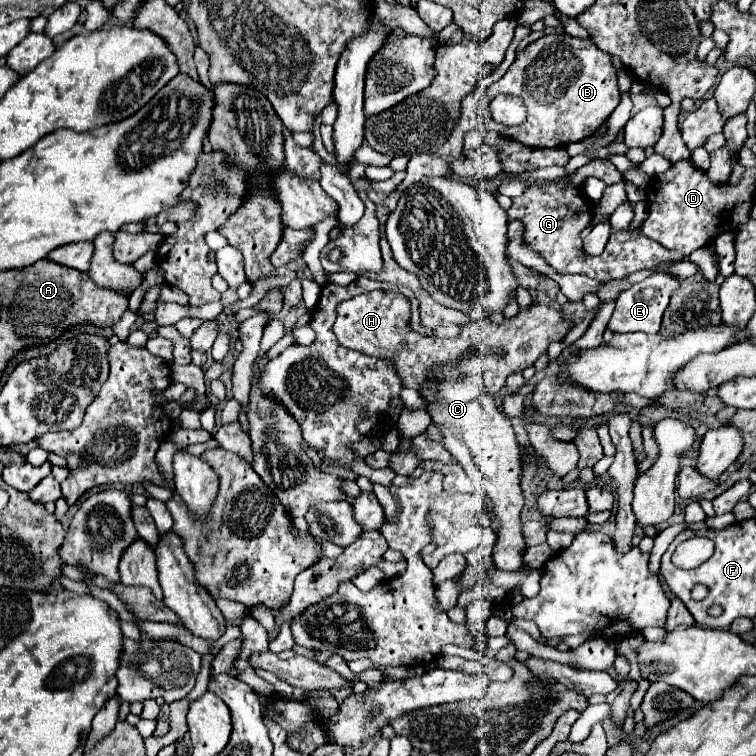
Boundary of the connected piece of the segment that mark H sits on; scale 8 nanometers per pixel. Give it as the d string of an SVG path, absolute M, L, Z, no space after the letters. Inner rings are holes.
M373 290L339 304L333 332L341 346L391 362L405 388L419 390L427 380L459 380L459 376L475 374L483 378L487 392L495 396L503 388L507 376L533 366L535 360L547 352L547 346L561 340L571 328L571 322L557 310L533 304L529 310L519 310L513 320L503 320L501 324L477 320L463 326L457 340L441 340L409 330L409 314L409 302L403 294Z

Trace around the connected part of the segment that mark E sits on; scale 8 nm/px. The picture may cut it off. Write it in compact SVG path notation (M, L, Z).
M655 272L643 282L633 284L629 290L621 292L619 298L615 300L615 312L609 320L609 328L613 332L649 332L649 334L659 332L661 316L667 308L667 300L675 292L675 288L679 288L679 284L681 284L679 278L667 272Z

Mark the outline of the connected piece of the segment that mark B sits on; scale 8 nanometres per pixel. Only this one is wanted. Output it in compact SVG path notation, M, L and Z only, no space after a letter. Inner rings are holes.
M553 34L543 36L535 42L531 42L525 50L521 50L515 58L515 62L509 66L509 70L493 82L487 90L489 98L495 98L497 94L511 94L523 98L527 106L527 120L519 126L505 126L493 120L489 112L483 112L483 122L487 130L497 130L499 134L521 142L523 146L539 146L539 148L555 148L565 146L571 142L579 142L587 136L591 136L615 110L619 104L619 86L616 70L607 52L601 52L591 40L573 38L569 34Z

